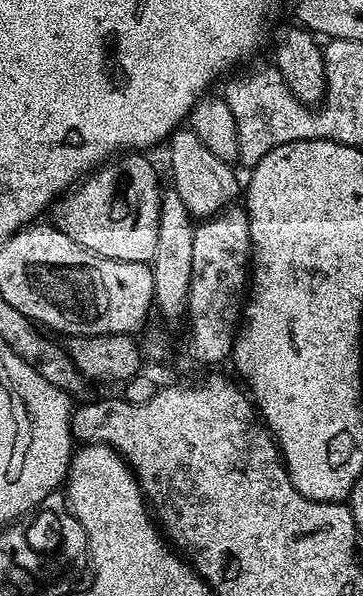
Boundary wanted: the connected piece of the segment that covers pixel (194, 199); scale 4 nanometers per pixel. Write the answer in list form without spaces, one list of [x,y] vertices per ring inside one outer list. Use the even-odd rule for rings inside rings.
[[[177,129],[172,132],[168,147],[168,163],[172,166],[171,186],[182,197],[182,205],[186,205],[193,220],[203,221],[220,214],[225,207],[237,202],[236,194],[241,194],[242,183],[236,180],[233,164],[214,157],[210,149],[202,143],[191,129]]]

